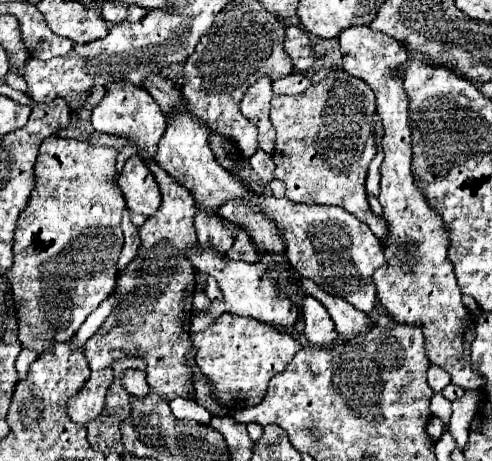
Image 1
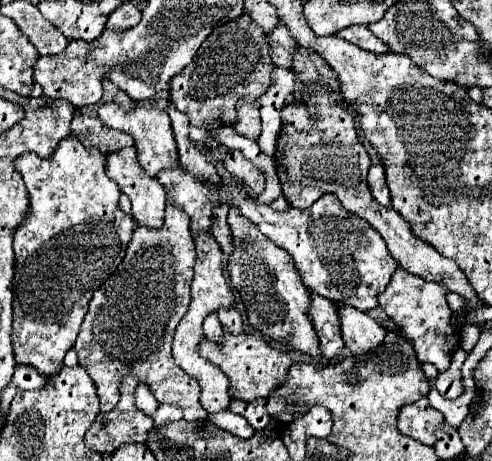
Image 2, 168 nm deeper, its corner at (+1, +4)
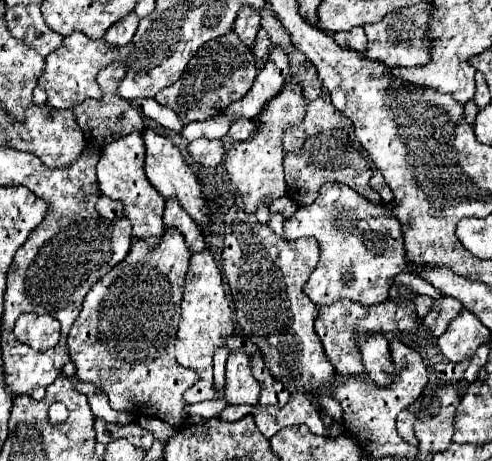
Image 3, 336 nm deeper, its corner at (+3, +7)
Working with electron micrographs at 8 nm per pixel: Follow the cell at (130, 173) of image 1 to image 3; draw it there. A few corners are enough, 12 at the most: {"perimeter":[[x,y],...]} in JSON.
{"perimeter":[[141,133],[109,143],[103,195],[123,203],[133,237],[157,247],[165,199],[145,177]]}

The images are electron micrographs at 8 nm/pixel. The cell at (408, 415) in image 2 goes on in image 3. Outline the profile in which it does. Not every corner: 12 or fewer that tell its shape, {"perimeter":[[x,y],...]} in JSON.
{"perimeter":[[405,409],[397,415],[397,431],[409,443],[417,445],[413,433],[415,413]]}

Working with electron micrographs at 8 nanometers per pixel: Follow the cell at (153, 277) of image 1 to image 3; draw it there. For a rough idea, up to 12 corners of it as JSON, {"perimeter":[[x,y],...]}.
{"perimeter":[[133,241],[67,337],[115,411],[175,427],[197,373],[177,363],[191,253]]}

